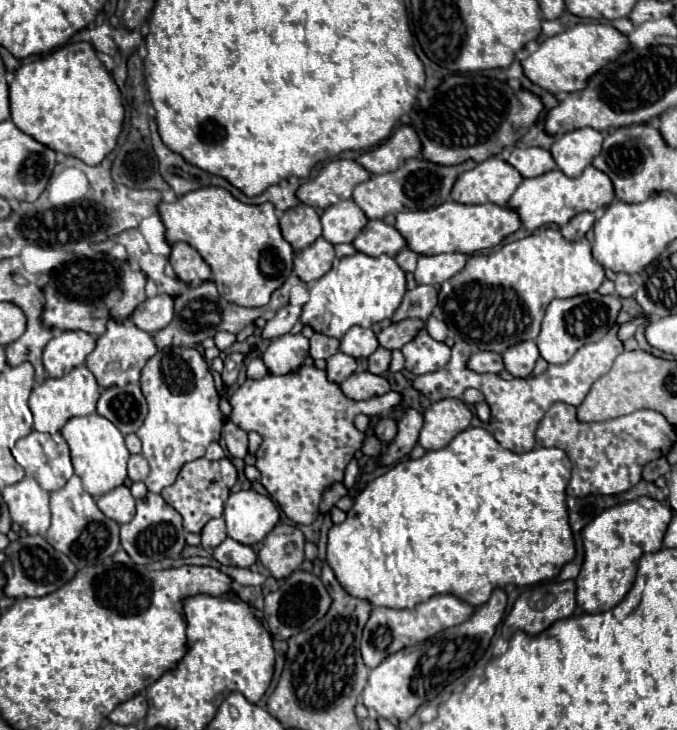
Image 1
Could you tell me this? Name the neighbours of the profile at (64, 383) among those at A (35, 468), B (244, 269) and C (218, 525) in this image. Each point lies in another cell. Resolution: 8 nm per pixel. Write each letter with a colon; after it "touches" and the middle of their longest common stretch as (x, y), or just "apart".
A: touches (45, 432)
B: apart
C: apart

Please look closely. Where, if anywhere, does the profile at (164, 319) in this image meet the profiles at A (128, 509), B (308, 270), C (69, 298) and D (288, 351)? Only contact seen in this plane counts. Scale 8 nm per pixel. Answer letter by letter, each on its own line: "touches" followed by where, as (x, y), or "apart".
A: apart
B: apart
C: touches (136, 306)
D: apart

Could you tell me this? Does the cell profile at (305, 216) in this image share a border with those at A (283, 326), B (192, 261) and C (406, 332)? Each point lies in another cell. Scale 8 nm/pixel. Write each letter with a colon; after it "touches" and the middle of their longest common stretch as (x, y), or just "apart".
A: apart
B: apart
C: apart

